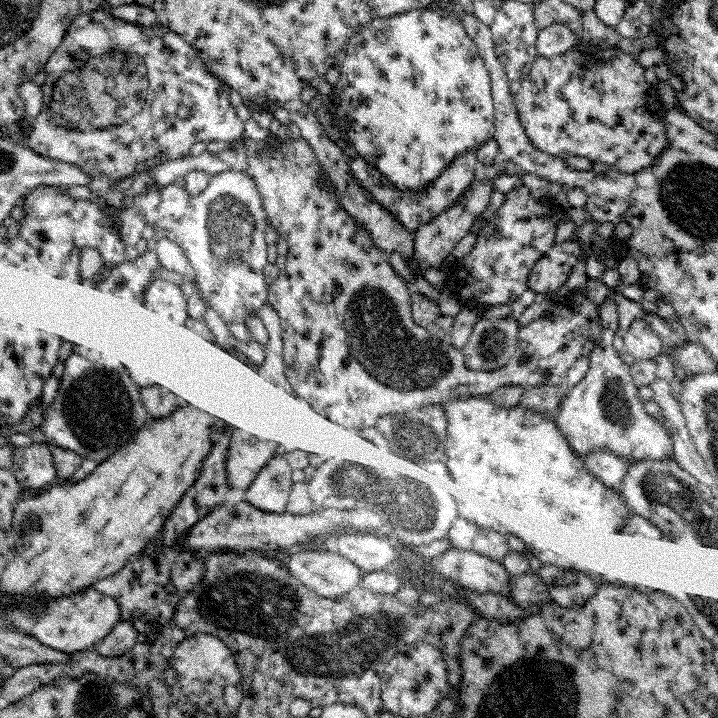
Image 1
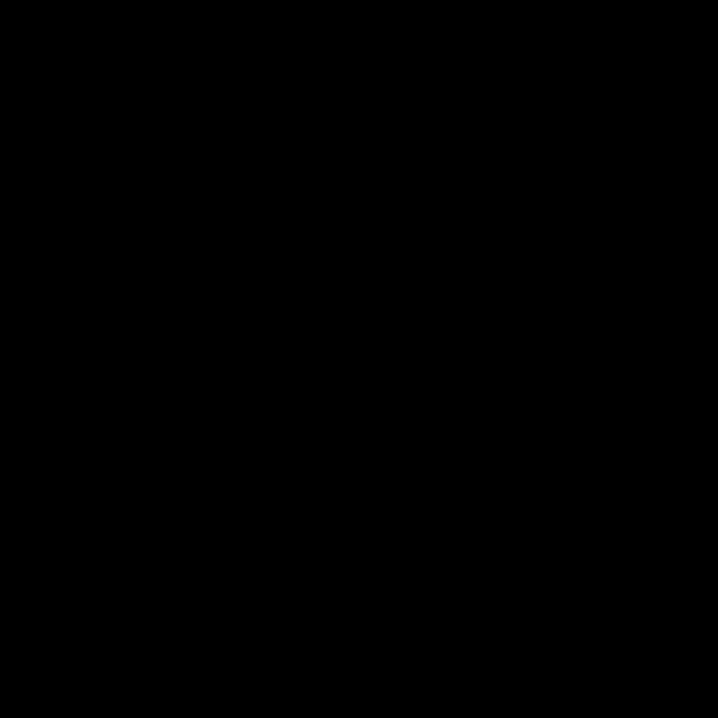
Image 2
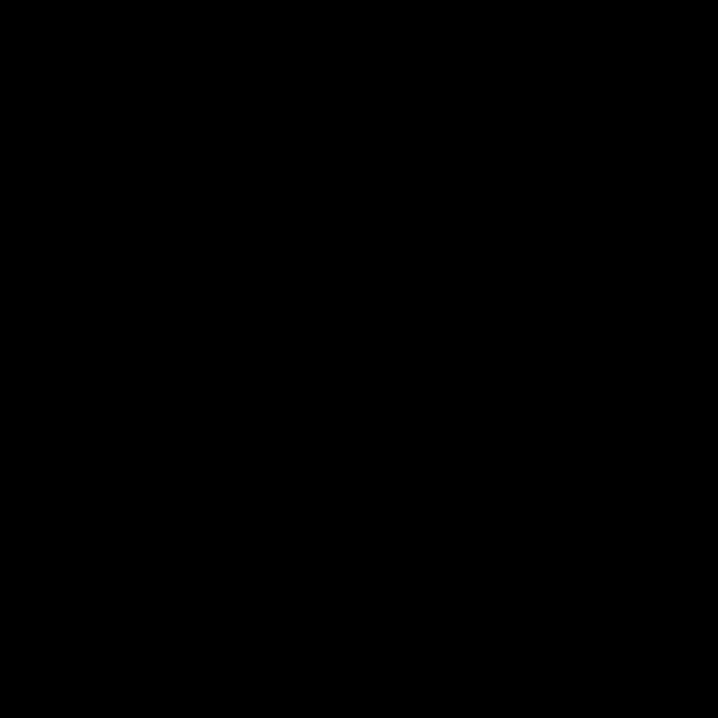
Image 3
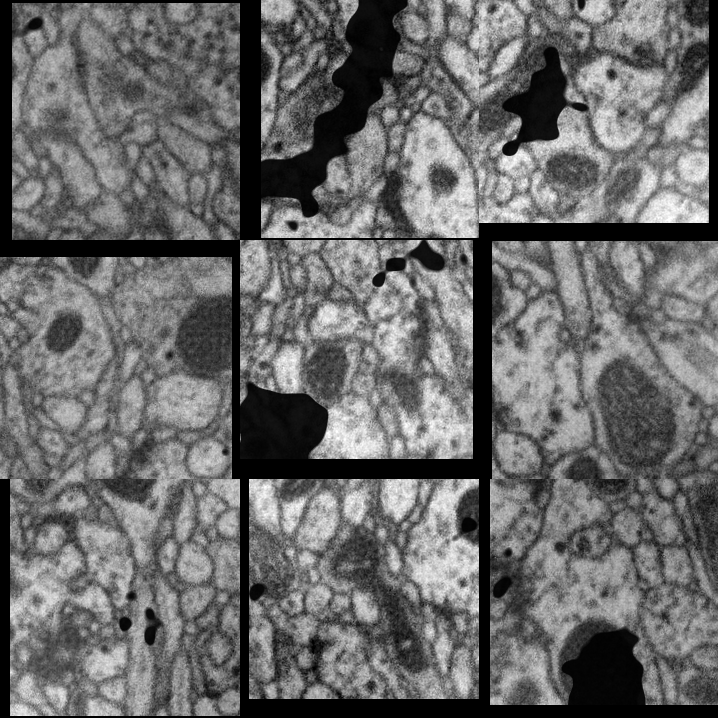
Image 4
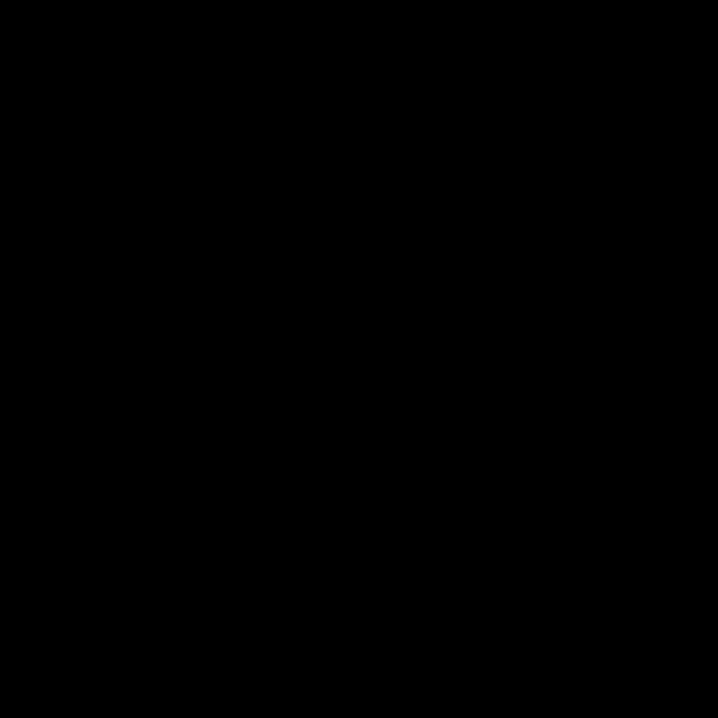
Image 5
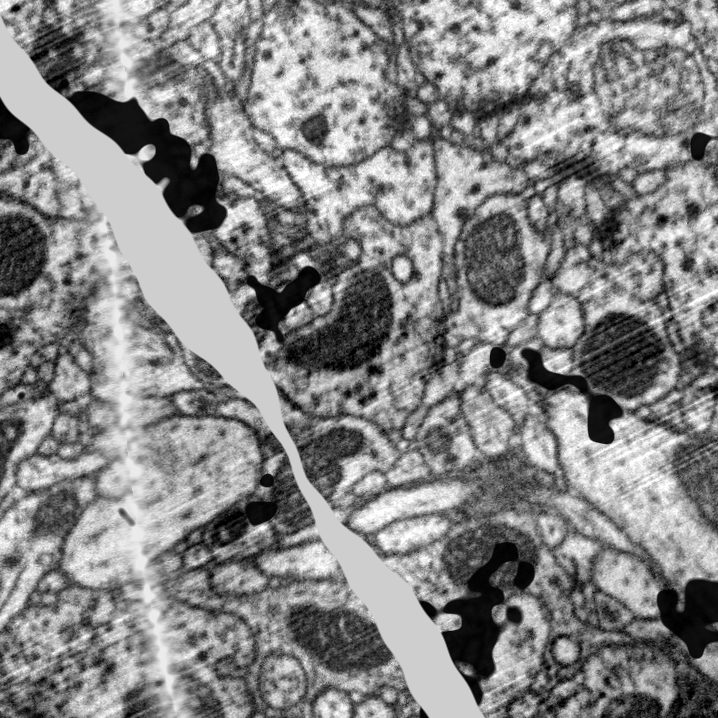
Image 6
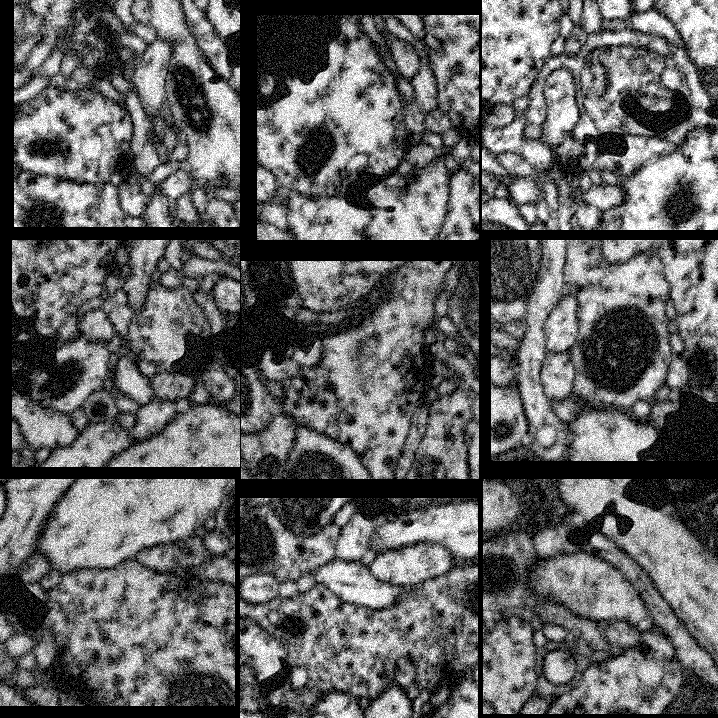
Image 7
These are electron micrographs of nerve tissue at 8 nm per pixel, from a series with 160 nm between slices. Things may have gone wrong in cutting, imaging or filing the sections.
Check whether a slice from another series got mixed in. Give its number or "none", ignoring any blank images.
4

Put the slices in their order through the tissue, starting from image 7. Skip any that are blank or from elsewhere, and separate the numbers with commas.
7, 6, 1

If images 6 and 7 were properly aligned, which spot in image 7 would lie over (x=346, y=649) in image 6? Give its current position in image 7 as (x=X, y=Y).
(x=366, y=660)

